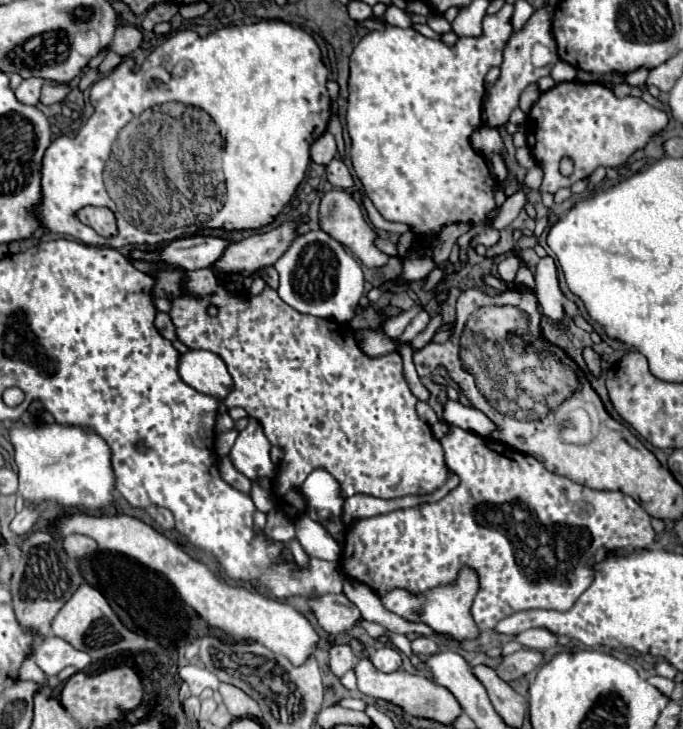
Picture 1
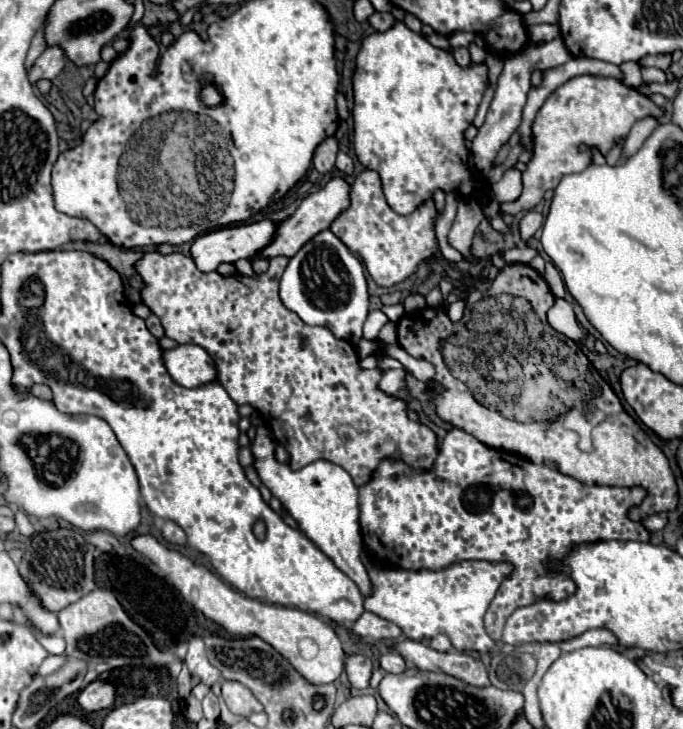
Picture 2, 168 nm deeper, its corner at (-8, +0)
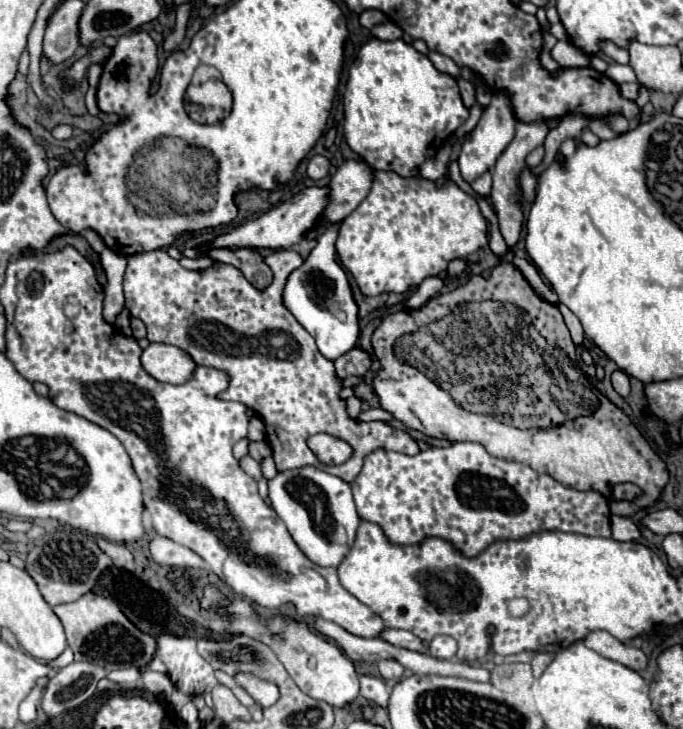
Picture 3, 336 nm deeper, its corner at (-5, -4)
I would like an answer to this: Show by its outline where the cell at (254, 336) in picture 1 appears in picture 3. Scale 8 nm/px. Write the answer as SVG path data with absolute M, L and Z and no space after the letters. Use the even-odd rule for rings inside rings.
M162 249L130 255L128 267L124 273L126 307L130 311L130 317L136 317L146 325L148 341L158 341L158 343L168 343L168 345L180 347L194 359L194 363L200 363L206 367L220 367L222 371L228 371L230 387L224 393L220 393L218 397L224 401L244 403L264 421L268 445L272 447L272 455L274 455L278 471L312 465L320 471L340 477L346 483L352 483L354 477L362 469L364 457L374 449L388 449L388 451L416 455L420 451L418 443L406 431L394 429L382 421L356 423L354 419L348 417L346 403L338 397L340 379L334 373L334 363L324 359L320 355L320 351L316 351L314 337L284 307L282 291L284 291L286 279L294 269L298 269L304 263L304 259L296 251L284 249L284 251L266 255L264 263L272 269L274 281L268 289L258 291L246 281L246 277L242 275L240 269L236 269L234 265L228 265L228 263L216 261L214 267L208 267L204 271L188 271ZM316 433L330 433L334 437L348 441L354 449L354 455L342 465L324 465L324 463L316 461L314 453L306 447L306 439Z

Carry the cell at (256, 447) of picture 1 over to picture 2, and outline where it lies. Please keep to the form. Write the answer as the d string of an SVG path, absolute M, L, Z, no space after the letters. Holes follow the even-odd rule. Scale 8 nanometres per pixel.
M267 425L257 427L257 435L251 443L253 469L257 471L263 485L283 503L289 515L299 523L299 529L327 555L333 563L359 587L363 597L369 597L373 583L369 579L367 567L361 561L361 535L359 535L359 489L355 487L351 475L331 463L315 461L299 471L283 465L273 455L273 433Z

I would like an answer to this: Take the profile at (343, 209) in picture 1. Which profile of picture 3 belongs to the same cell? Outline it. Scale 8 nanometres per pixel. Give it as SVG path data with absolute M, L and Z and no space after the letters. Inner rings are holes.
M376 171L376 179L368 197L342 221L336 253L340 265L356 279L364 295L380 293L406 293L412 287L418 287L430 275L444 275L452 259L468 257L488 243L488 227L480 213L476 199L464 193L456 183L446 179L442 187L434 181L400 177L390 171Z

